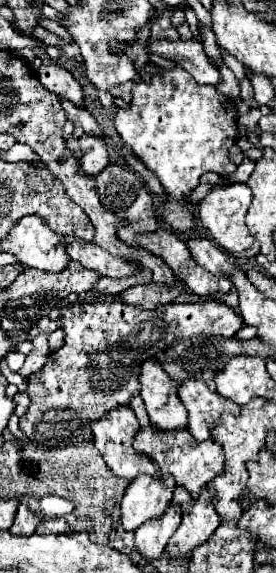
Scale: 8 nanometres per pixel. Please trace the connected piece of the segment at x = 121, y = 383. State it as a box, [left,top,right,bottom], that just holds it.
[19,301,243,449]

